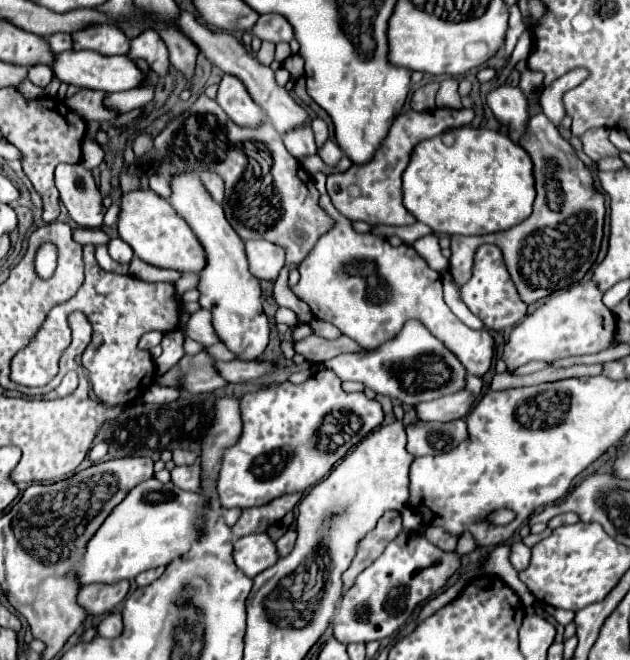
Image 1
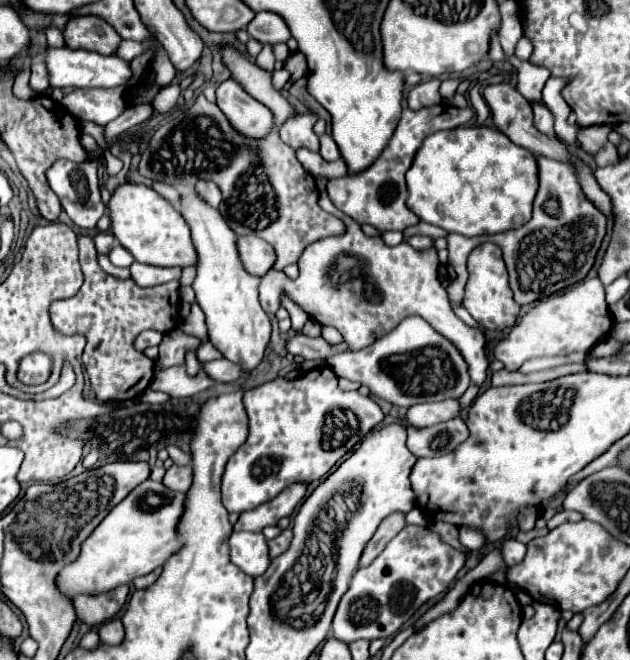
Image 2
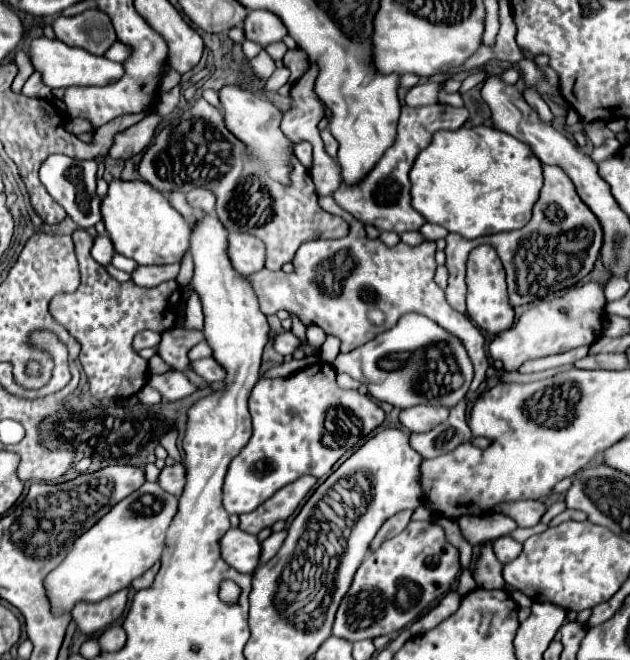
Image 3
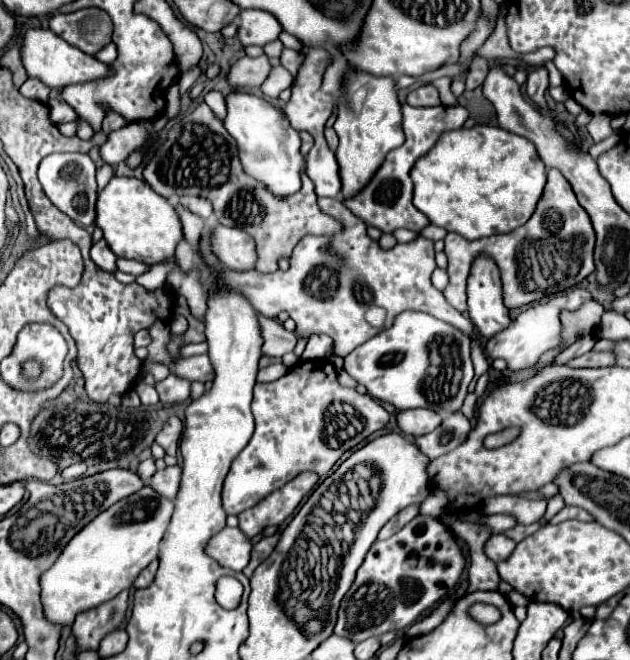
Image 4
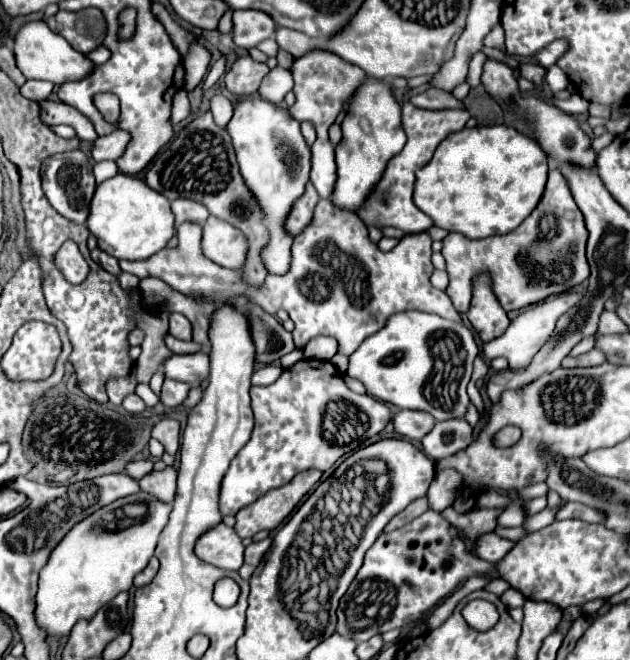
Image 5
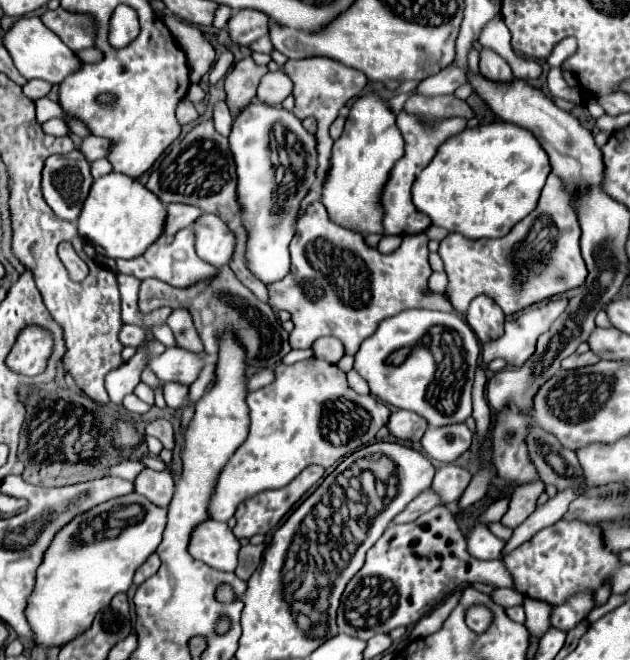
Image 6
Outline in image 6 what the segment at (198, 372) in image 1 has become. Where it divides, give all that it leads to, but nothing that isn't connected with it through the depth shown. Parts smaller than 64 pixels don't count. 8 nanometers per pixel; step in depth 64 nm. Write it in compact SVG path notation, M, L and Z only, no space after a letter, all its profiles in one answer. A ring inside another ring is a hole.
M168 382L164 384L164 400L170 408L180 408L182 402L188 396L188 386L184 384L176 384L176 382Z

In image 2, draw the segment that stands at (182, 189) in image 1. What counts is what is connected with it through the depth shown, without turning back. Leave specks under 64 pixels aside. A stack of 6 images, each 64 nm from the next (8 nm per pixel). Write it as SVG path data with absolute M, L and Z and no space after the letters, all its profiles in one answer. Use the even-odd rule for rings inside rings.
M190 190L182 196L178 210L192 230L192 242L198 256L192 288L196 292L196 302L206 314L208 340L226 360L238 364L246 374L250 374L260 364L264 348L270 342L270 318L258 302L258 278L248 276L248 272L240 268L240 258L236 256L236 234L228 224L224 224L224 218L216 208L208 208L208 204Z

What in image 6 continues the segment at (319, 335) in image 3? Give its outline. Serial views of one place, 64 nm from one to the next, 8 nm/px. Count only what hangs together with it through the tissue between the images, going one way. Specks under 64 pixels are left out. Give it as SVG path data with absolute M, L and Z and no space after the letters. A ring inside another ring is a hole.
M332 336L316 340L312 350L314 350L314 356L318 356L320 360L326 360L326 362L332 362L332 364L338 364L344 356L344 344Z

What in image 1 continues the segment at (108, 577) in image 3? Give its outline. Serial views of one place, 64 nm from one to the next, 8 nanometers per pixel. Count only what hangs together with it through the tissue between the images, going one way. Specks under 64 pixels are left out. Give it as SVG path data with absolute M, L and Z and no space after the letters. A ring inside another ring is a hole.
M156 478L138 484L110 512L110 516L86 544L84 560L76 568L78 584L116 584L120 580L132 580L140 572L166 566L180 558L200 536L200 524L196 522L198 508L204 502L206 500L198 492L184 492L170 482L162 484Z

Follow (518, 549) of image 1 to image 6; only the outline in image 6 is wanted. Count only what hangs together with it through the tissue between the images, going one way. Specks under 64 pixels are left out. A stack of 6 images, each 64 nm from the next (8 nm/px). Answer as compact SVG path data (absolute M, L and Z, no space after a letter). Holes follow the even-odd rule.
M474 524L466 534L466 550L478 560L496 560L500 558L500 548L506 542L496 538L484 524Z

